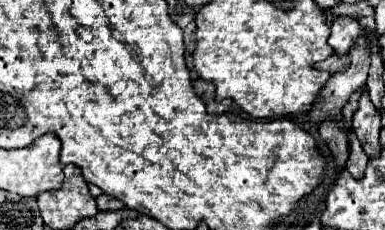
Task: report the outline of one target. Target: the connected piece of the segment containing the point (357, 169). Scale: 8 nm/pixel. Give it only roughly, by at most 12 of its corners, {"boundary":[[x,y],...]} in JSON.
{"boundary":[[352,129],[350,141],[350,167],[346,169],[354,177],[362,177],[368,155],[358,143]]}

